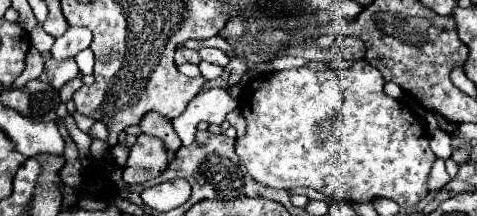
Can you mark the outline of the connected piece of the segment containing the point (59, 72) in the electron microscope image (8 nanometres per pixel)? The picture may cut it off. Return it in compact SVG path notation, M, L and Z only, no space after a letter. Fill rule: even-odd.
M49 59L45 61L45 69L41 73L41 81L53 85L53 89L61 89L67 81L75 79L79 75L79 69L77 69L77 63L73 59L67 59L67 61L55 61L55 59ZM43 73L47 75L47 79L43 77Z

